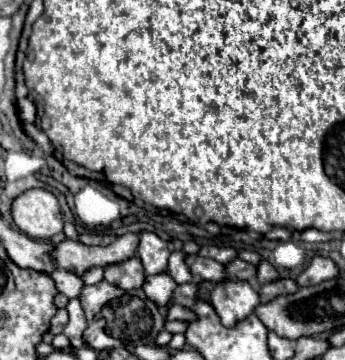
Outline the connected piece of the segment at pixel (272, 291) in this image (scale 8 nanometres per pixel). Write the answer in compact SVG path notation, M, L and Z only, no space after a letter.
M278 278L278 280L272 280L268 284L262 284L258 294L260 294L260 300L262 302L270 302L272 298L280 296L280 294L288 294L288 292L296 292L296 282L290 280L290 278Z

